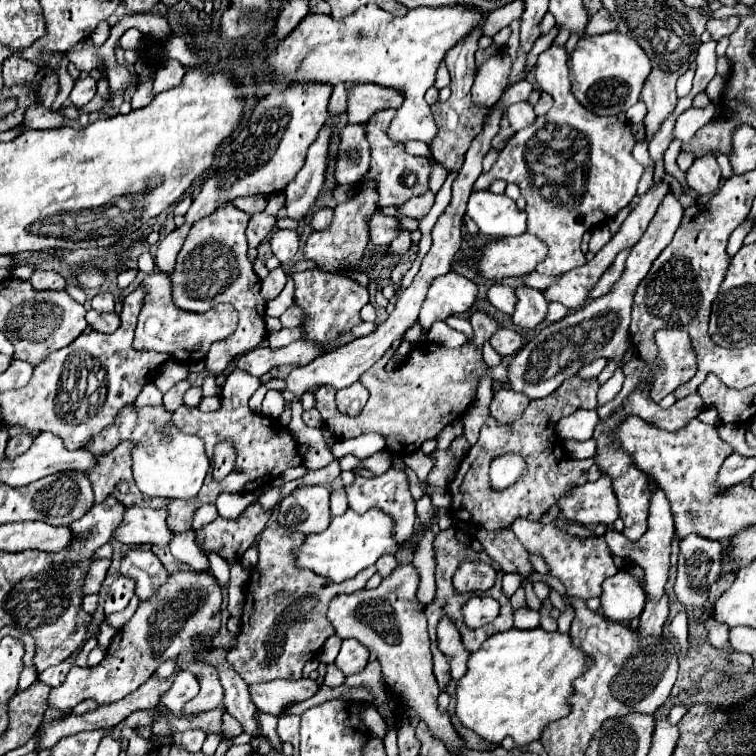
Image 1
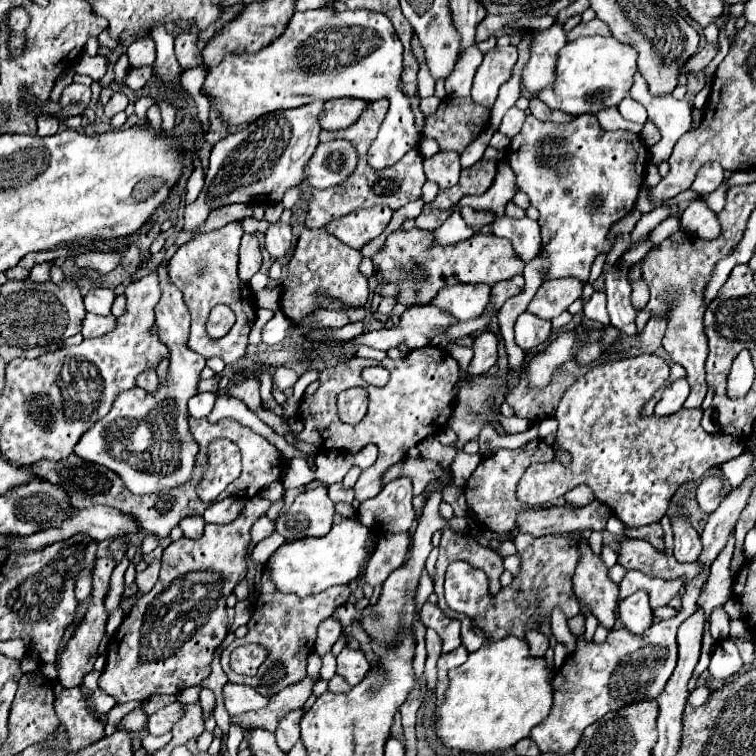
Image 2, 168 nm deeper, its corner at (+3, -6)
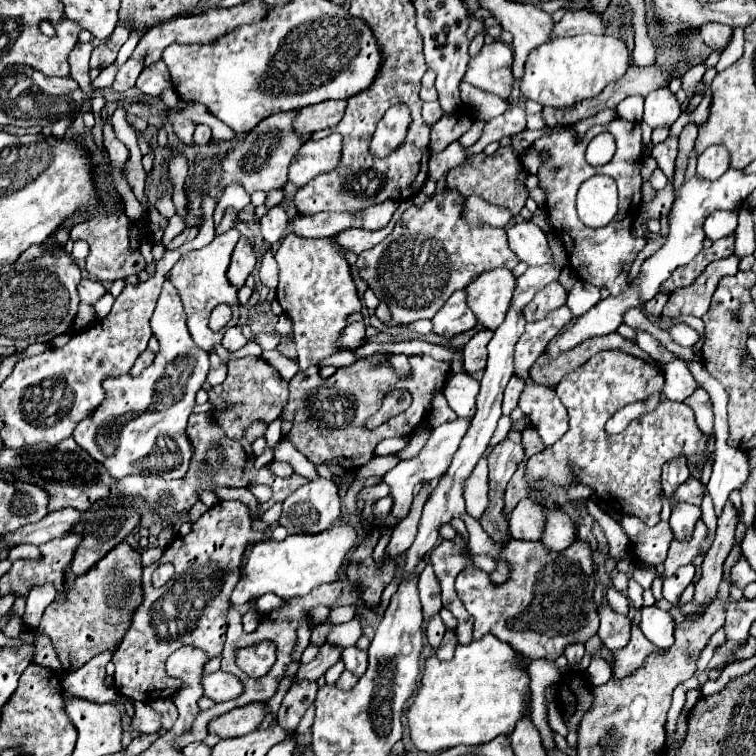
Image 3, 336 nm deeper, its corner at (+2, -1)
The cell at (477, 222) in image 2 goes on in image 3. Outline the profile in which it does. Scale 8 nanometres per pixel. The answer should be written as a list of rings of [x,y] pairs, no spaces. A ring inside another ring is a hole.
[[[501,146],[495,154],[487,156],[487,154],[475,154],[469,156],[467,162],[455,170],[451,170],[447,174],[447,188],[449,190],[457,190],[463,198],[465,196],[479,196],[483,200],[487,200],[489,204],[507,208],[513,216],[519,214],[519,210],[525,206],[527,200],[527,190],[525,190],[525,176],[523,176],[523,168],[517,160],[517,154],[513,152],[511,146]]]

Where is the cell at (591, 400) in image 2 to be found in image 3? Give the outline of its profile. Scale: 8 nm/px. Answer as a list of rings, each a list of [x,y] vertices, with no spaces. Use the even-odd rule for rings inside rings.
[[[605,350],[605,352],[589,358],[581,368],[567,374],[559,382],[559,386],[555,388],[559,400],[567,408],[569,430],[553,446],[547,446],[541,454],[535,454],[533,458],[527,460],[527,472],[525,472],[527,484],[533,486],[539,480],[547,480],[555,488],[567,488],[571,484],[583,484],[583,486],[589,486],[591,490],[595,490],[595,494],[609,508],[613,508],[617,514],[621,514],[621,516],[633,514],[633,516],[641,518],[647,526],[655,526],[659,522],[659,514],[661,514],[661,506],[663,506],[661,466],[673,458],[679,458],[679,456],[685,456],[687,460],[691,460],[699,454],[705,454],[707,446],[709,446],[709,438],[695,424],[693,410],[687,404],[667,402],[665,398],[661,398],[661,404],[653,412],[643,414],[641,418],[633,420],[617,436],[611,436],[605,432],[605,422],[623,406],[637,402],[637,400],[643,400],[643,398],[647,398],[647,394],[661,392],[661,388],[663,388],[663,372],[657,366],[653,366],[641,358],[635,358],[627,352]]]

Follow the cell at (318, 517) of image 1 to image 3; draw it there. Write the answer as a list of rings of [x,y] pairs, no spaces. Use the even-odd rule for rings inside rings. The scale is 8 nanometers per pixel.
[[[319,478],[315,482],[307,482],[305,486],[297,488],[287,500],[283,502],[283,512],[279,518],[279,524],[287,528],[289,534],[319,534],[333,526],[333,522],[339,518],[339,494],[333,480]]]

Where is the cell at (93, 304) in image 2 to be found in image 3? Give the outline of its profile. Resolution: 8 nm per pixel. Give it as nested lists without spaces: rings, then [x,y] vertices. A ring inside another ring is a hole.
[[[83,278],[83,280],[79,282],[77,290],[79,290],[81,302],[91,304],[91,306],[93,306],[99,298],[105,296],[105,288],[103,288],[103,284],[97,282],[97,280],[89,280],[89,278]]]

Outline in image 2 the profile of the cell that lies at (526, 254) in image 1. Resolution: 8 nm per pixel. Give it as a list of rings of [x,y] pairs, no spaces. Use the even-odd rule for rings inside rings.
[[[396,229],[388,235],[384,247],[372,257],[374,269],[382,273],[386,283],[398,283],[400,289],[396,293],[396,301],[404,307],[430,305],[438,291],[446,285],[456,283],[488,283],[494,285],[504,279],[512,279],[514,275],[524,271],[524,261],[512,251],[508,239],[496,237],[492,233],[476,233],[466,241],[458,241],[452,245],[434,243],[432,231],[424,229]]]

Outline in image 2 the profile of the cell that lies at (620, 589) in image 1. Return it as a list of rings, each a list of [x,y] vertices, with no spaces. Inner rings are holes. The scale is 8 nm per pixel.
[[[636,591],[628,599],[620,601],[618,611],[620,611],[620,621],[624,623],[624,627],[636,635],[642,635],[646,629],[650,629],[654,621],[646,591]]]

